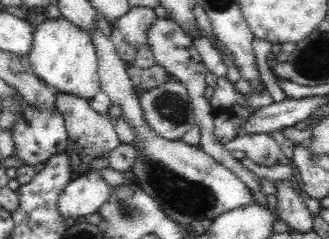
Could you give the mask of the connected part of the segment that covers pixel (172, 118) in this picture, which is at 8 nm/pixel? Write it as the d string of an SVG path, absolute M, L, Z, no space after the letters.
M178 80L145 90L139 103L148 129L164 140L180 141L195 125L190 95Z

